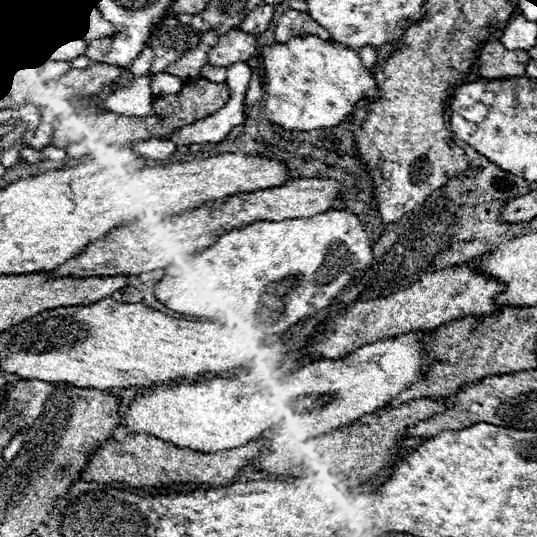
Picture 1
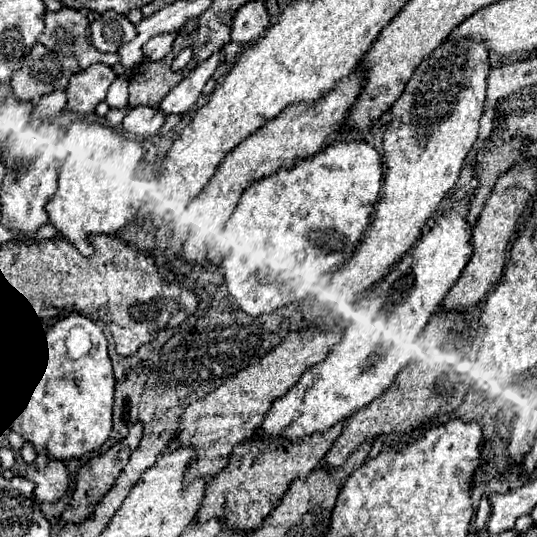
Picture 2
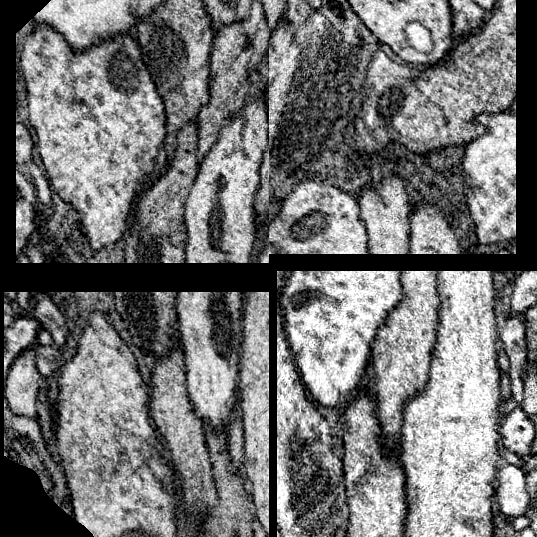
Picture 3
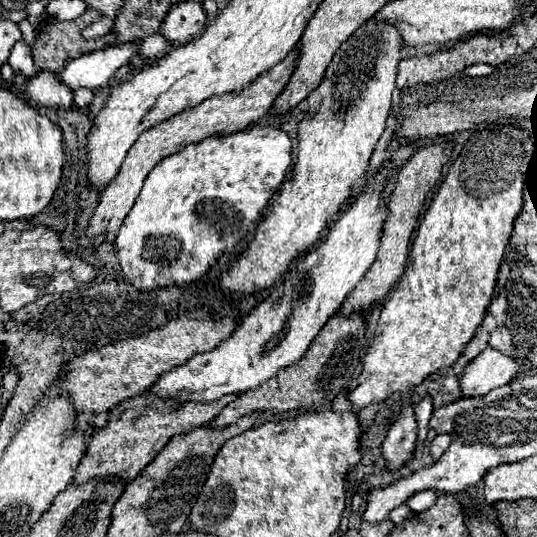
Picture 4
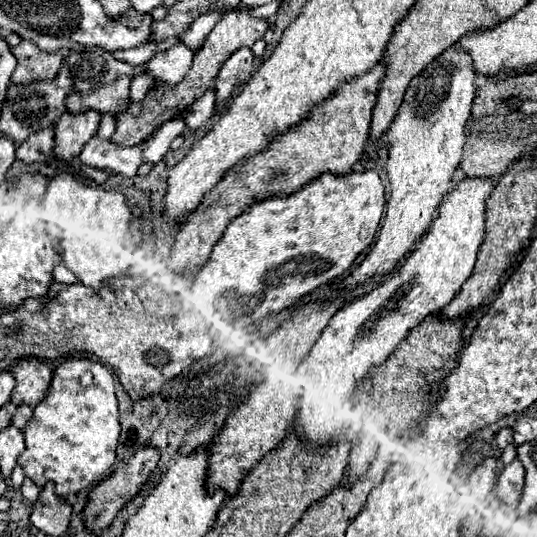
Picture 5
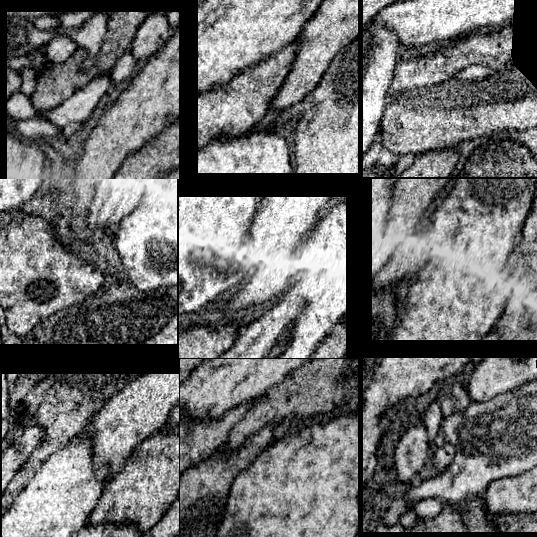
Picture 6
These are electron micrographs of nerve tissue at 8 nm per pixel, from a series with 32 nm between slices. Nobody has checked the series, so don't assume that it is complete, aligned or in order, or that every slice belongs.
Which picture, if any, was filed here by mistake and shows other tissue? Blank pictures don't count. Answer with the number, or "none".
none

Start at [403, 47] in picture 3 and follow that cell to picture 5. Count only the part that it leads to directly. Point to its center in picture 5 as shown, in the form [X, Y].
[74, 433]

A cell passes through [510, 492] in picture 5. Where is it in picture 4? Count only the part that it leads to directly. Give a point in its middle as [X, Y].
[438, 447]

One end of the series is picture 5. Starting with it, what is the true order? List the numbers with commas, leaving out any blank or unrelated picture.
5, 1, 6, 4, 2, 3

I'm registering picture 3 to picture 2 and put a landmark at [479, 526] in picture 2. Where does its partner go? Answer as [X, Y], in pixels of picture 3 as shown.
[39, 183]

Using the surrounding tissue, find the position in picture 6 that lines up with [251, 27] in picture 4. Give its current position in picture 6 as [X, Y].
[231, 21]

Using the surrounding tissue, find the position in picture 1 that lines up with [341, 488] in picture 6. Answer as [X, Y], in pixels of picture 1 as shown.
[451, 518]

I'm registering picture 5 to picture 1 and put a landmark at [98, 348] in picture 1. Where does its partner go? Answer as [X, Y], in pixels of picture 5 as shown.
[430, 142]

